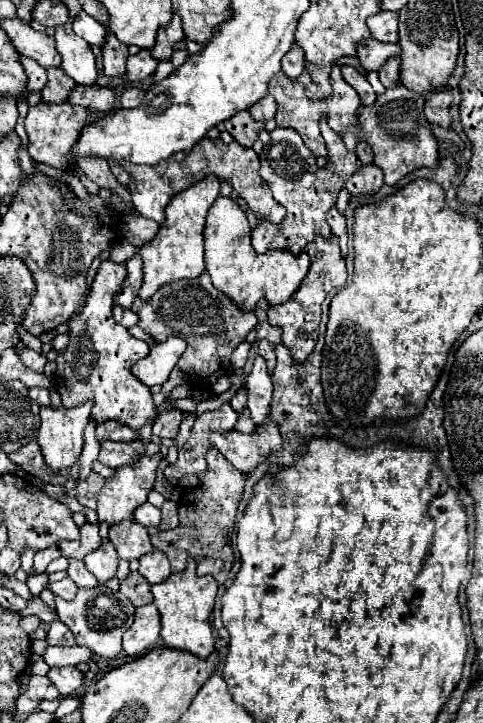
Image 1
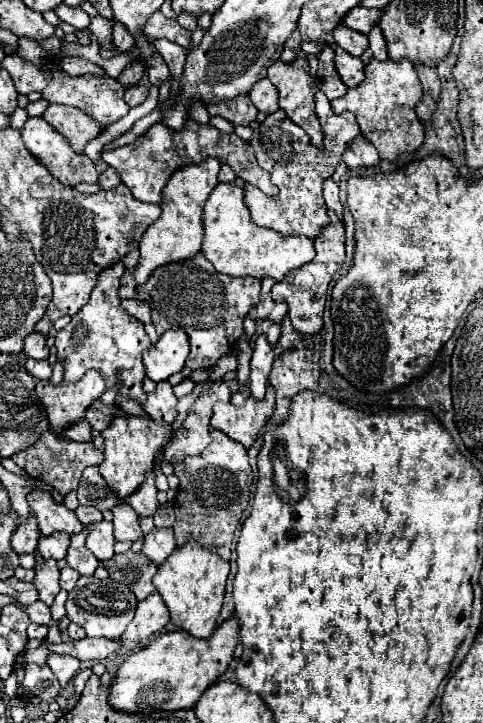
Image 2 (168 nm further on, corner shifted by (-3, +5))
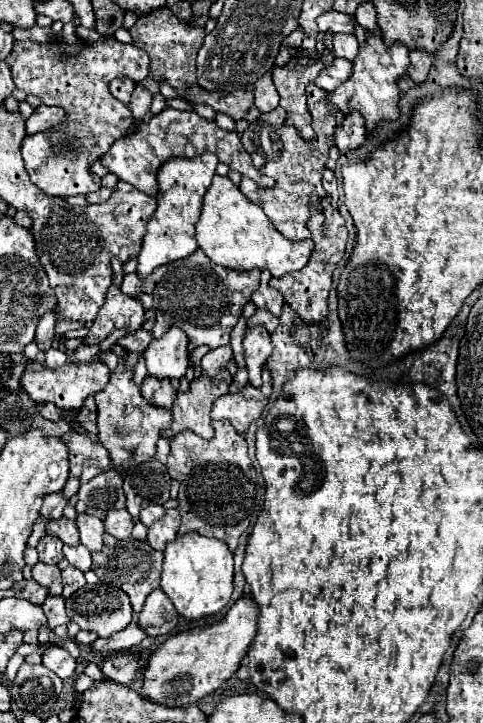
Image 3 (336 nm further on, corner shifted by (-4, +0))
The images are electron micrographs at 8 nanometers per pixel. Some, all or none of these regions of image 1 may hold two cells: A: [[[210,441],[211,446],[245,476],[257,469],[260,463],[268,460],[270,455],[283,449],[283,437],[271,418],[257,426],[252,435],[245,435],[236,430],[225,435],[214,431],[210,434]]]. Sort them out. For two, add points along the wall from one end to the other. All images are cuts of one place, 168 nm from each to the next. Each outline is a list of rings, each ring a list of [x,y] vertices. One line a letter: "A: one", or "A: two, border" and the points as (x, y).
A: one

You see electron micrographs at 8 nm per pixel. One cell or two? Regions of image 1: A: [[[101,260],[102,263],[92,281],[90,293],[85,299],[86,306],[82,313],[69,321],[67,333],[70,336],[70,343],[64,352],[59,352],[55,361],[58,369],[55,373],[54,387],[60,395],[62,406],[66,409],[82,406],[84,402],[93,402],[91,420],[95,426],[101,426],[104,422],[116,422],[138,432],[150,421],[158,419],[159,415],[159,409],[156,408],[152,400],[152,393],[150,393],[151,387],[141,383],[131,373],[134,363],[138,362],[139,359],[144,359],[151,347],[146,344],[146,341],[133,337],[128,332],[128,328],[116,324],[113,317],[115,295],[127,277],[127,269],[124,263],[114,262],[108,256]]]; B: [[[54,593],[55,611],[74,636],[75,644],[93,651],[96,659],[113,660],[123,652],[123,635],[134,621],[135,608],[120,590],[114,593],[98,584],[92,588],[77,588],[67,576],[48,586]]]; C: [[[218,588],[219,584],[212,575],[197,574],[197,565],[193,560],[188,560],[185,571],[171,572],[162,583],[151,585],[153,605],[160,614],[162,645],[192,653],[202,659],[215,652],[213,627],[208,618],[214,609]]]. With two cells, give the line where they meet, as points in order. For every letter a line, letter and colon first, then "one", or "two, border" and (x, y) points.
A: one
B: two, border (78, 588), (75, 595), (69, 600), (58, 594), (54, 595)
C: one

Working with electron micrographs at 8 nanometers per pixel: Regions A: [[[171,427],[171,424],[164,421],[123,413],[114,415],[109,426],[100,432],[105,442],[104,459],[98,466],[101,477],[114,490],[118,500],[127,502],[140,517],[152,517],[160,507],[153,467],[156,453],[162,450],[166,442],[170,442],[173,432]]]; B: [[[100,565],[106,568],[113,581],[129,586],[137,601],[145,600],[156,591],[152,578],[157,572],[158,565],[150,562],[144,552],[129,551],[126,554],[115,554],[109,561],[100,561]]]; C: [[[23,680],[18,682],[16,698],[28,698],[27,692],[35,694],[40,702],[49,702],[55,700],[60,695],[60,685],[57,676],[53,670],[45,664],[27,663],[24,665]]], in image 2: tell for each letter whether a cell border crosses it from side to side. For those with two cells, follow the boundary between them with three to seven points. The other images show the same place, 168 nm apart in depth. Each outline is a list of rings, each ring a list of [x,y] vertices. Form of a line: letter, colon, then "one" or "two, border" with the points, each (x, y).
A: two, border (152, 469), (144, 473), (143, 480), (125, 500)
B: one
C: one

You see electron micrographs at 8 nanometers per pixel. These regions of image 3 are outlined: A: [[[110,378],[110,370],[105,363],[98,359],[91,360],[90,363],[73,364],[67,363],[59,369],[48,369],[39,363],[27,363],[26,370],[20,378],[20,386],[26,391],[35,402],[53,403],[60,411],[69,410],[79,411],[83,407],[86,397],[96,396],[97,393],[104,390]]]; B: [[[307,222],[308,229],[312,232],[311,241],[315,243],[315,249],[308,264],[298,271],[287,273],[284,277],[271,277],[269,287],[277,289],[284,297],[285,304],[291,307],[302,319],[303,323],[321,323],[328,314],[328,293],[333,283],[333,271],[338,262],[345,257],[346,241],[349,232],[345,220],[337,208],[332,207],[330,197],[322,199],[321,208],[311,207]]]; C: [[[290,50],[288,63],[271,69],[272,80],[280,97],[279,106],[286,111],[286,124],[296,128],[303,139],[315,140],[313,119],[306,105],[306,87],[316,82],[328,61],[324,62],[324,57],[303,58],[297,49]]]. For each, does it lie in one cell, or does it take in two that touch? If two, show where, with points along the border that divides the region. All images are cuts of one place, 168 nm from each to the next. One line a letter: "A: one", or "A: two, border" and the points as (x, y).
A: one
B: one
C: one

